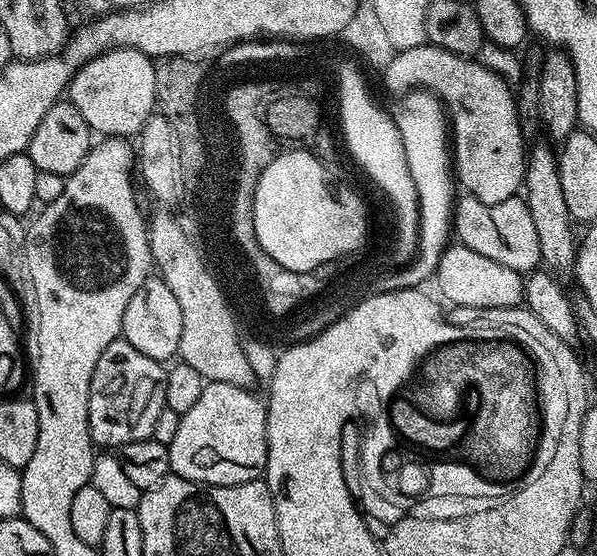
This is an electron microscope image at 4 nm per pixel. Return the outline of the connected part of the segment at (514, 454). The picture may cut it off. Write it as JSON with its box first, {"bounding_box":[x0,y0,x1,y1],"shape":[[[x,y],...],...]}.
{"bounding_box":[448,339,541,483],"shape":[[[504,339],[504,357],[500,359],[500,397],[486,399],[482,383],[464,385],[460,399],[463,415],[460,445],[448,455],[454,463],[474,459],[486,469],[486,479],[497,483],[519,482],[531,467],[540,445],[541,418],[537,397],[536,366],[519,344]]]}

